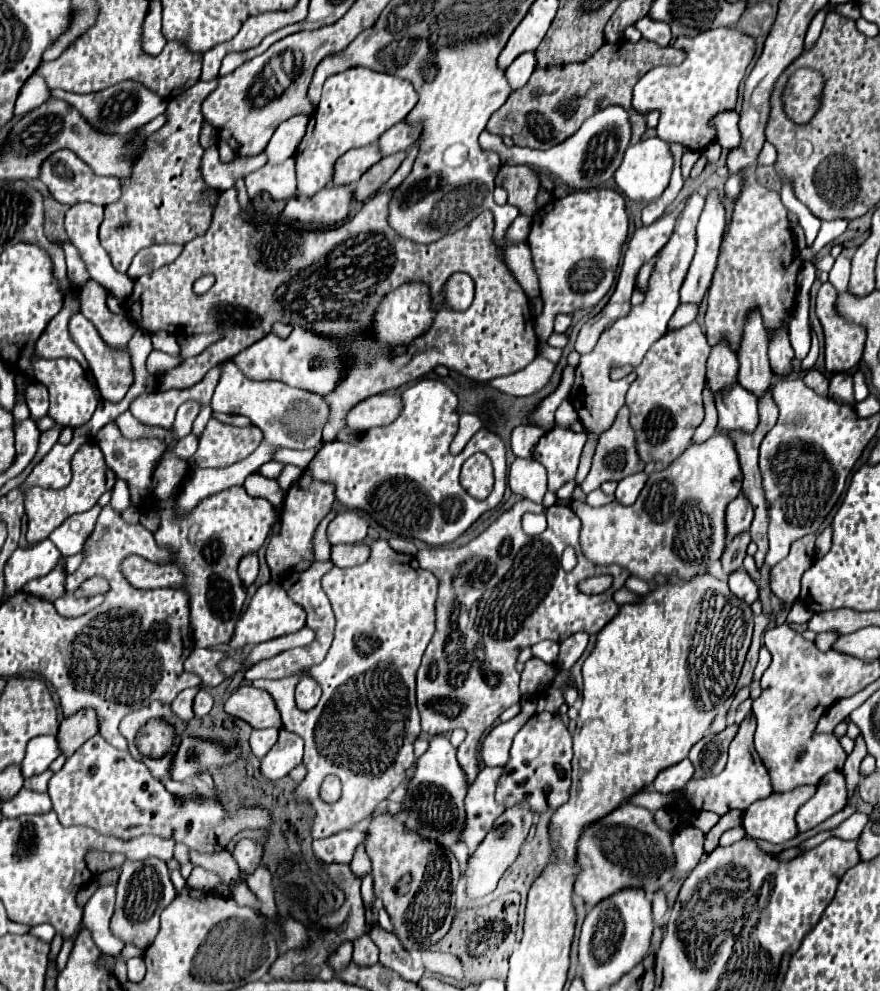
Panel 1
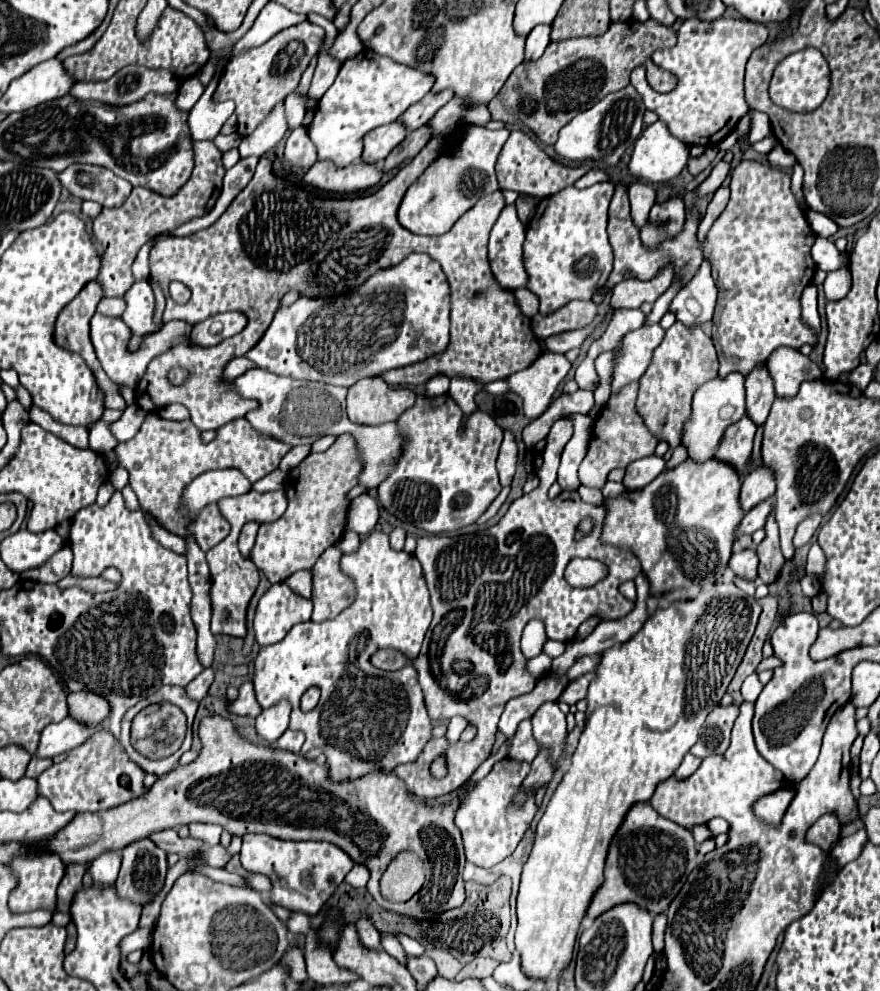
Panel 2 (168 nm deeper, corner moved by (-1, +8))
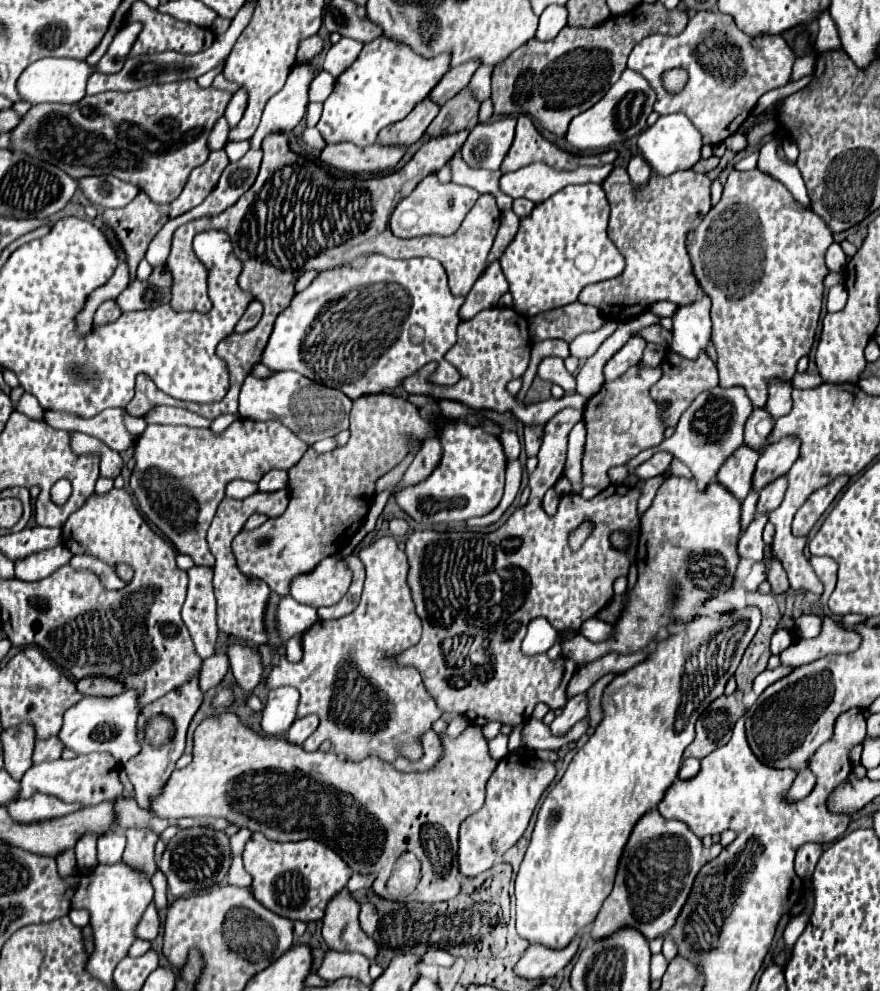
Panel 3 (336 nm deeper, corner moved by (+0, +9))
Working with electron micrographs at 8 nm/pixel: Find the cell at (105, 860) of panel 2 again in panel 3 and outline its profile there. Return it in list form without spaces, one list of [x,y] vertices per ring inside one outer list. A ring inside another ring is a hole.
[[[121,831],[105,833],[105,837],[97,839],[97,859],[101,865],[115,865],[121,861],[125,849],[125,835]]]

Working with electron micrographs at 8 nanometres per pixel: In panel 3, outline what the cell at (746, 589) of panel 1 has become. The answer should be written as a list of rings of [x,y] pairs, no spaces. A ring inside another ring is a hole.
[[[757,513],[755,519],[753,519],[753,523],[741,535],[739,549],[737,549],[737,553],[739,553],[741,559],[751,559],[751,561],[761,561],[763,559],[765,543],[761,539],[761,533],[763,533],[765,523],[767,523],[767,515],[765,513]]]

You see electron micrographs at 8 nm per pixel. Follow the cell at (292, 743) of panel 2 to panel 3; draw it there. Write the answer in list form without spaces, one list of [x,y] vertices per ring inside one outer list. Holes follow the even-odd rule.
[[[303,717],[303,719],[297,719],[293,721],[293,725],[289,727],[285,739],[289,743],[295,743],[295,745],[303,745],[303,741],[317,729],[317,717]]]

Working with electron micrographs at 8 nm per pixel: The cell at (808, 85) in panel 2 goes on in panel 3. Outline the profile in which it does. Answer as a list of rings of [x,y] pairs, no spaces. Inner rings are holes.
[[[699,11],[689,19],[681,35],[649,35],[637,43],[629,55],[627,67],[643,75],[649,85],[653,85],[653,91],[657,93],[653,109],[659,115],[687,115],[703,135],[703,143],[717,145],[743,125],[765,91],[789,83],[795,59],[793,49],[787,47],[781,35],[759,35],[751,39],[737,29],[731,15],[723,15],[719,11]],[[671,67],[681,67],[689,73],[685,89],[677,95],[667,93],[661,83],[661,73]]]

